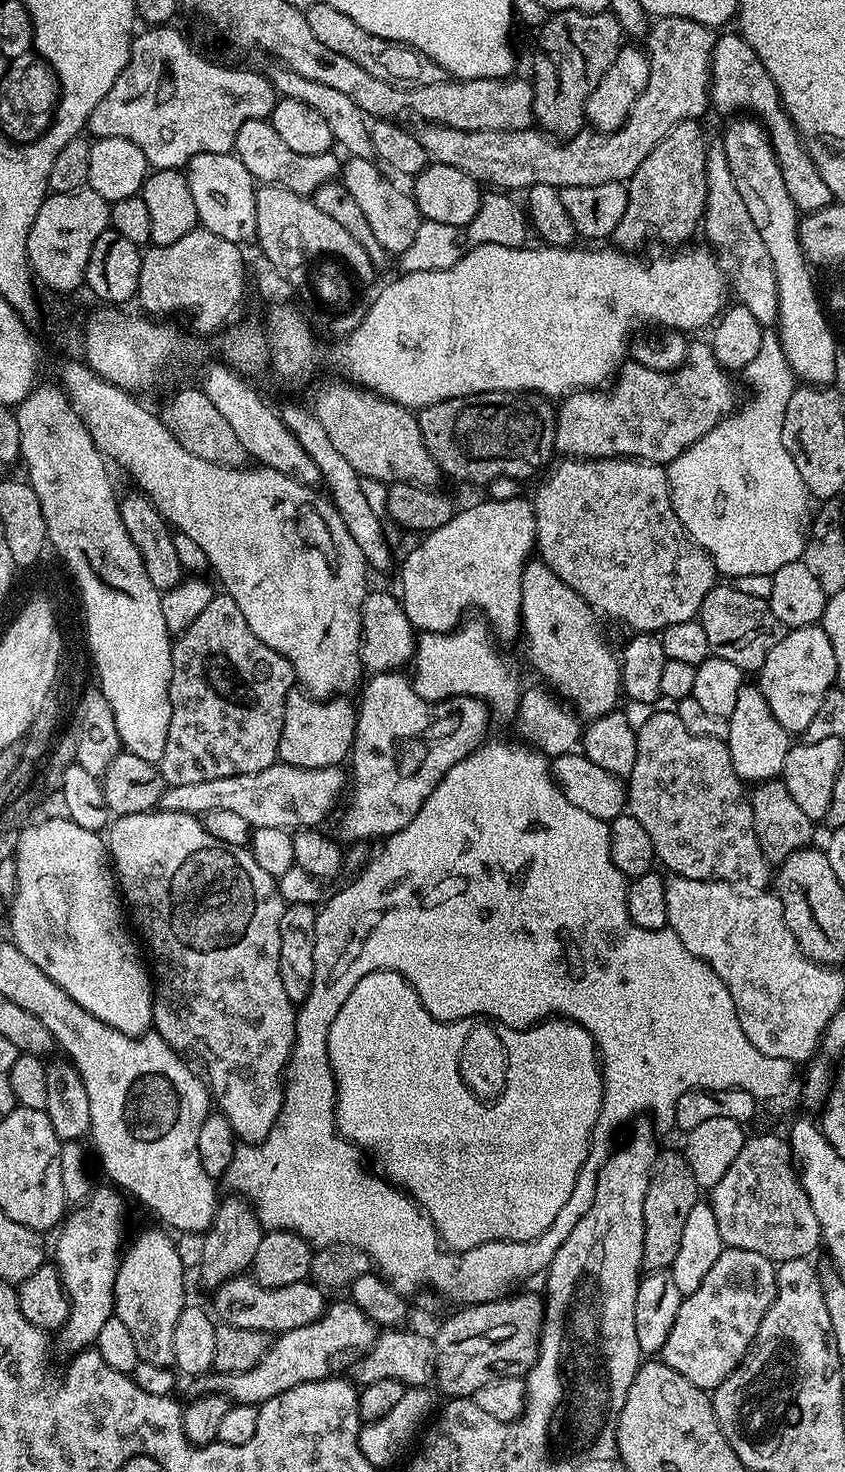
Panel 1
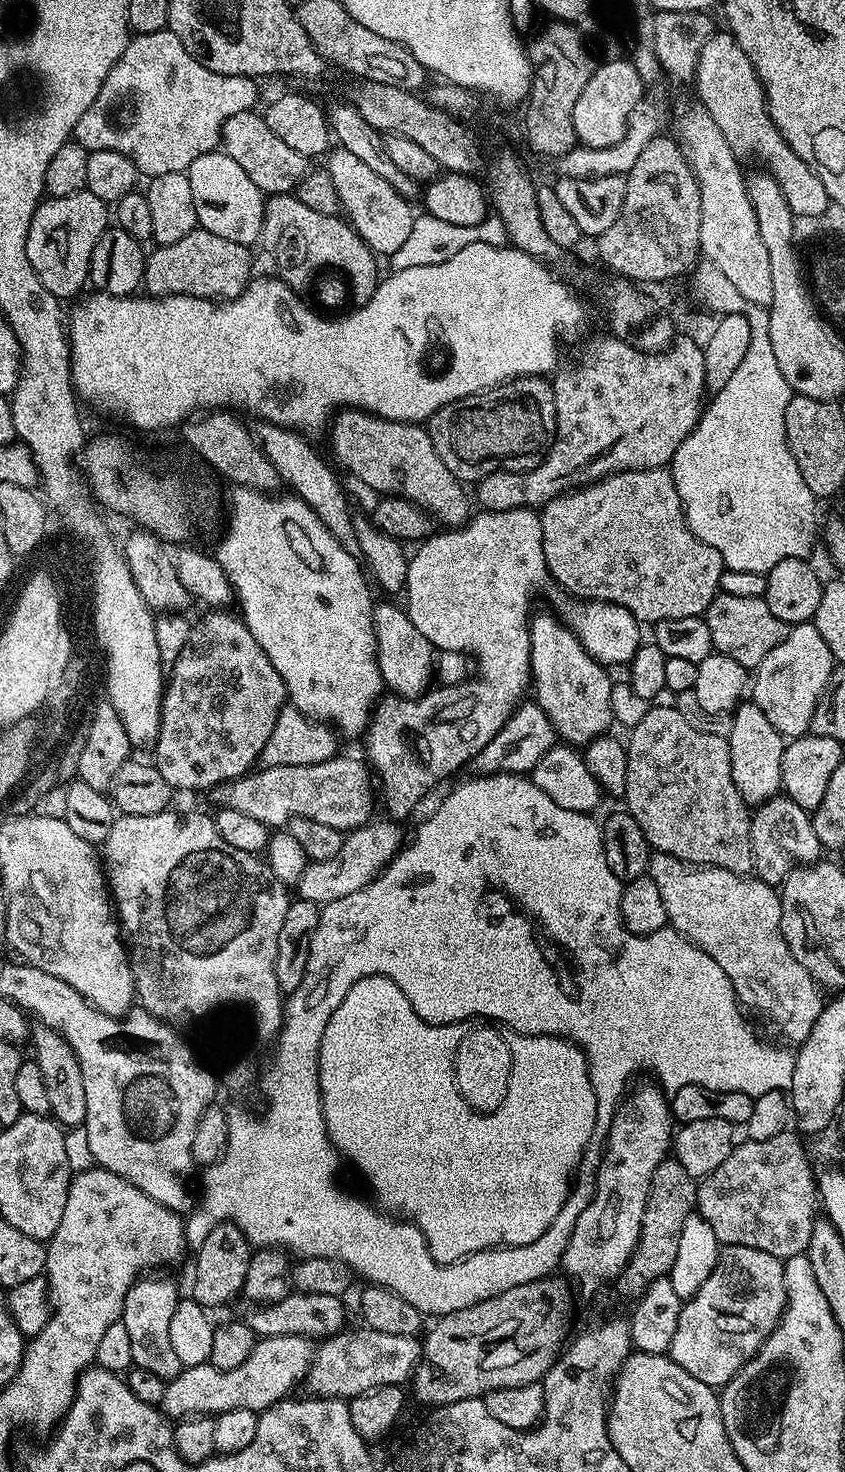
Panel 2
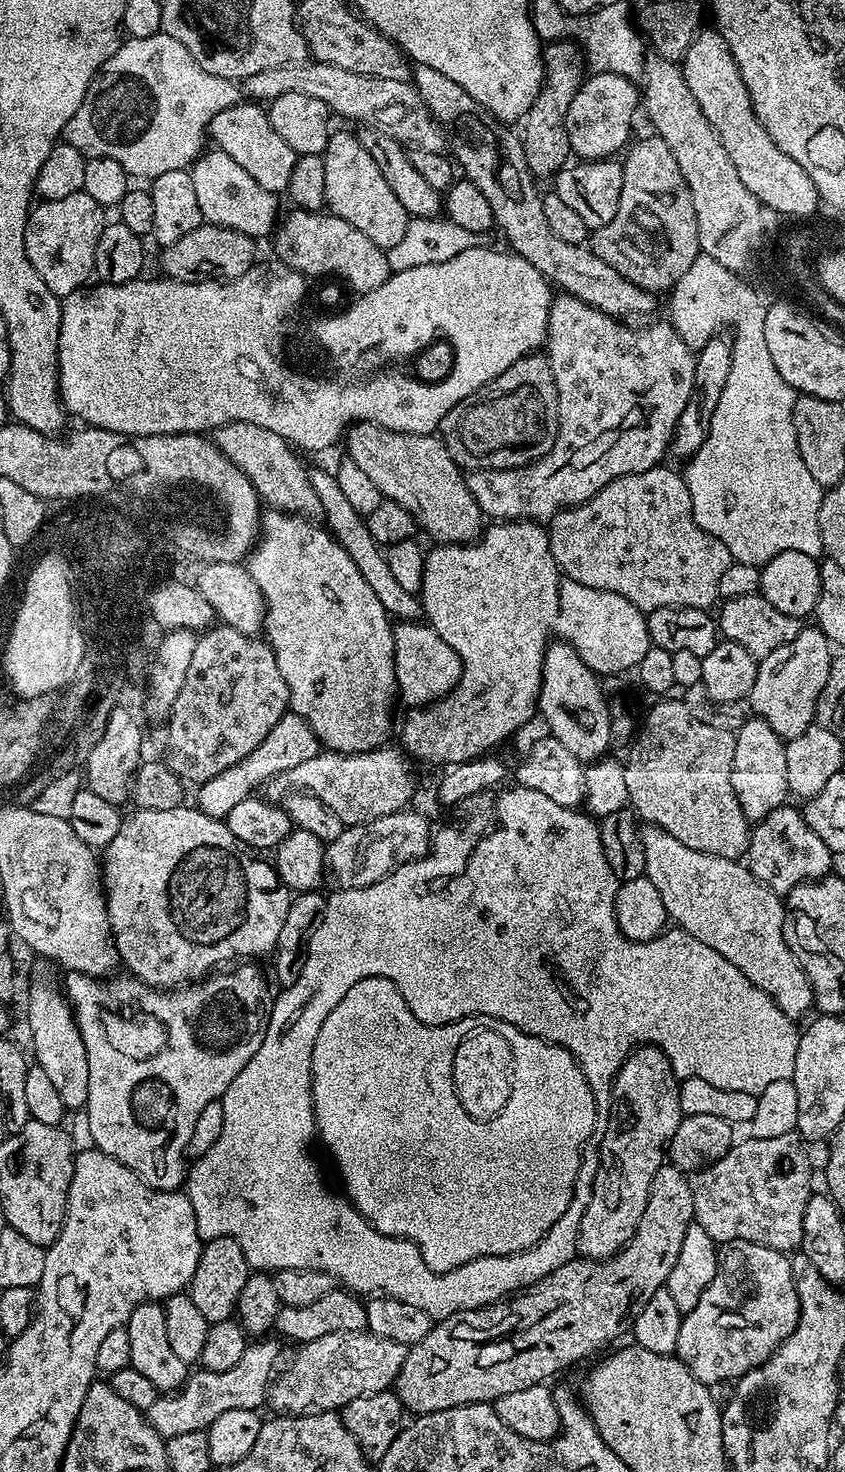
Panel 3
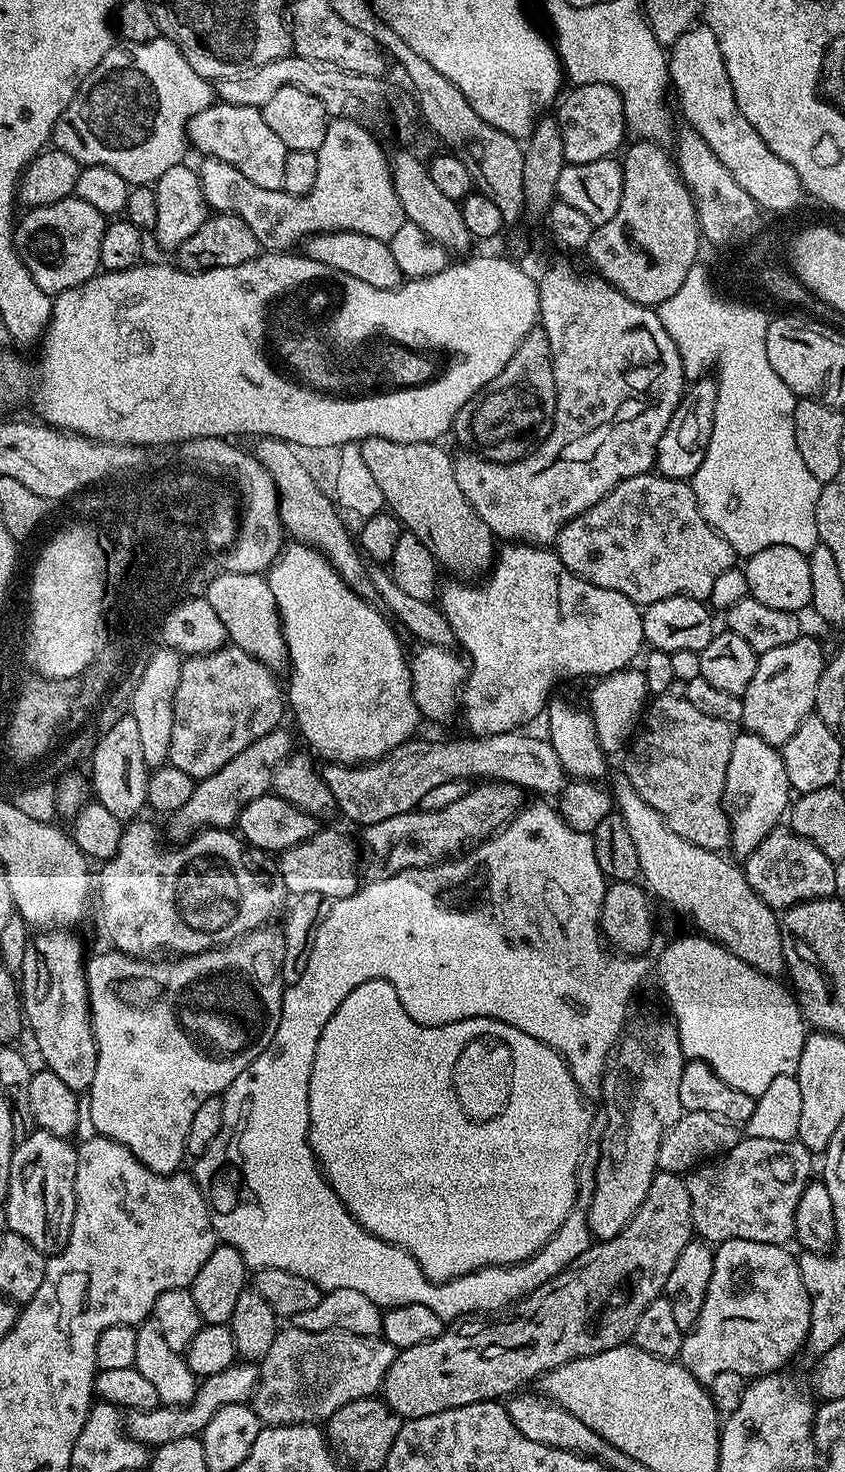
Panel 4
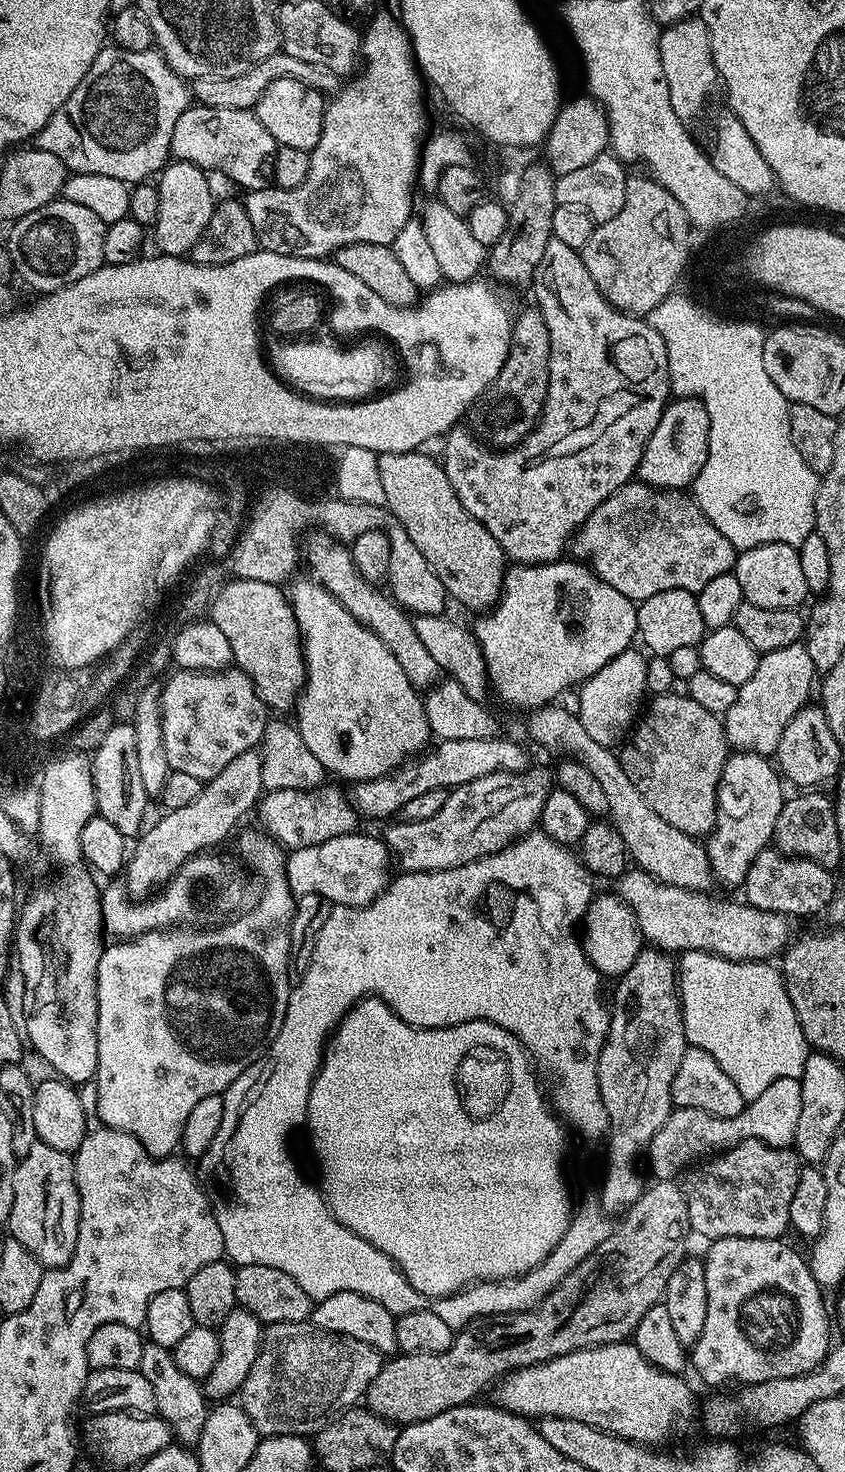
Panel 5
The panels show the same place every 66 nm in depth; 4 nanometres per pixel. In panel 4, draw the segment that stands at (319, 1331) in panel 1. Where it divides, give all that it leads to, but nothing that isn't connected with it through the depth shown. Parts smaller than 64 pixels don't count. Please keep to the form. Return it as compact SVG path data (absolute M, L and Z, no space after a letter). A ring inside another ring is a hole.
M237 1362L229 1366L222 1374L214 1374L201 1379L190 1404L161 1406L141 1412L129 1411L126 1416L126 1431L138 1442L149 1446L175 1442L177 1438L199 1436L204 1431L206 1422L210 1422L210 1418L214 1418L214 1414L218 1414L222 1406L248 1404L252 1399L252 1393L256 1390L257 1379L258 1368L255 1363Z

